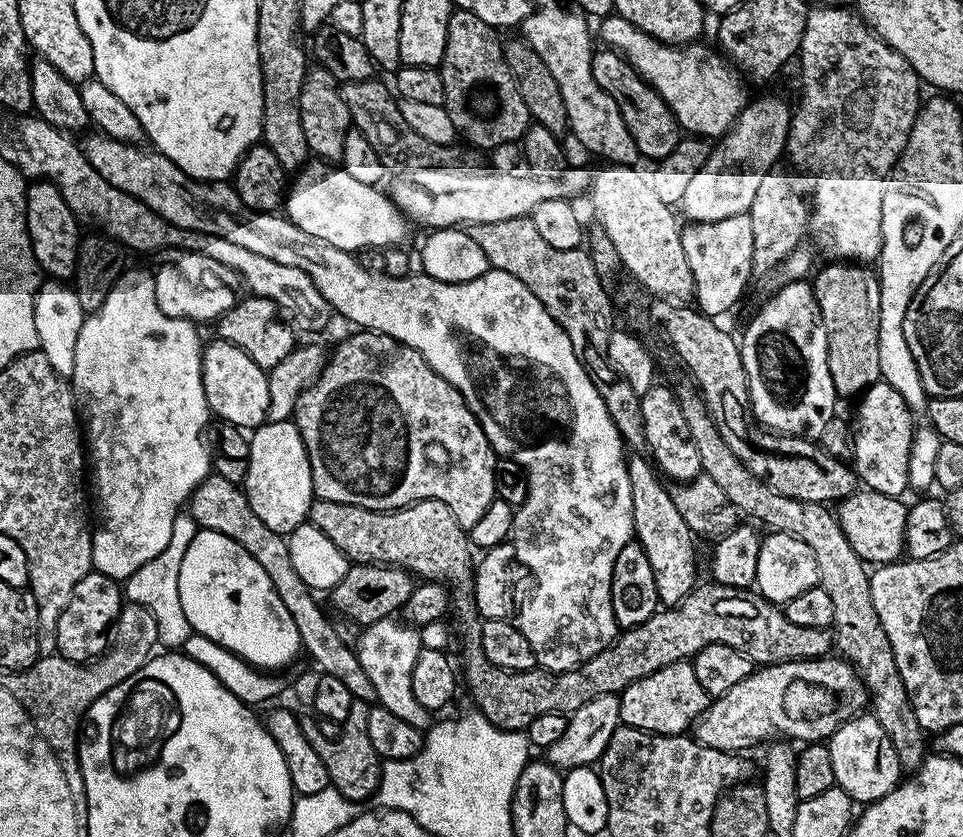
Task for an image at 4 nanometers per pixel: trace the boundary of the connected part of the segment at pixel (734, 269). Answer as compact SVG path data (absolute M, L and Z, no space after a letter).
M743 212L718 222L692 222L687 227L681 231L680 237L692 275L695 307L705 316L720 318L723 312L730 311L739 302L748 280L753 279L754 233L750 227L750 218L747 212Z

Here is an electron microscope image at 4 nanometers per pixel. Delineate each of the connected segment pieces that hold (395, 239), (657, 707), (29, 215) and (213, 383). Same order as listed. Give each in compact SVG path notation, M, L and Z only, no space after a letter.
M309 162L295 173L294 179L286 192L286 216L298 230L306 230L306 234L353 254L364 248L385 250L405 243L410 220L387 191L379 192L377 185L358 182L344 168L328 162Z
M679 660L670 666L662 666L662 670L654 670L654 674L626 686L619 697L621 725L654 732L657 736L687 733L710 703L708 692L702 690L702 682L698 682L698 674L694 674L694 666L688 660Z
M33 181L25 189L25 216L27 234L31 249L41 271L51 279L66 282L76 272L77 250L80 247L82 232L79 232L79 219L73 214L61 192L48 181Z
M213 338L205 343L200 357L202 386L206 402L213 417L225 420L241 430L255 430L269 419L271 392L268 385L268 372L250 358L238 346Z

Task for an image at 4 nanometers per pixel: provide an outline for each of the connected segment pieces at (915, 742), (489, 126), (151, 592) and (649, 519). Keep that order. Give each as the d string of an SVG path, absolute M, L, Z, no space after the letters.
M683 379L674 384L674 391L682 406L682 418L686 418L686 426L690 426L690 438L694 438L694 446L698 446L703 475L714 478L715 484L722 490L722 494L726 494L726 498L730 498L741 517L757 525L765 524L765 529L773 532L790 534L810 546L814 562L818 566L818 587L826 590L826 594L830 594L830 602L834 602L835 651L860 673L864 687L868 689L871 715L876 717L882 730L886 730L886 738L890 738L898 754L901 769L908 774L915 772L926 755L926 733L914 714L914 706L906 694L902 674L898 674L898 662L894 662L890 638L886 638L886 630L882 630L880 619L874 610L874 602L870 598L869 569L854 550L854 546L850 546L837 513L827 504L803 504L801 500L791 500L778 494L769 484L763 484L752 471L745 468L734 450L726 446L714 418L710 418L699 388L691 379Z
M463 10L453 11L446 34L446 50L438 66L444 87L443 105L450 114L450 122L454 122L461 137L465 136L470 143L485 150L494 149L500 143L517 143L530 123L526 102L522 102L522 94L518 94L518 86L510 74L510 66L506 66L501 37L496 36L499 36L497 29L482 22L478 14Z
M177 514L174 526L170 530L170 542L166 542L166 550L158 554L158 558L150 558L146 566L138 566L134 574L123 581L122 592L131 603L140 604L150 614L154 614L154 622L158 622L158 641L165 649L183 649L189 635L193 633L190 622L186 618L186 610L182 610L182 598L178 594L178 574L182 570L182 558L186 558L186 550L190 550L190 542L194 542L198 525L191 514Z
M633 455L628 461L630 494L634 498L634 540L642 546L642 550L646 550L646 558L650 558L650 570L654 570L654 586L658 586L661 605L681 604L698 584L696 548L692 545L694 533L690 526L686 526L682 514L678 514L672 493L667 487L664 489L665 481L658 475L657 469L645 460Z

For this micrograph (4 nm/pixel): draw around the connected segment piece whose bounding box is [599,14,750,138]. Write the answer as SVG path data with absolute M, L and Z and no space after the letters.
M615 14L603 17L599 24L600 36L608 43L605 45L620 53L663 98L685 133L696 138L719 138L732 127L744 105L749 103L750 95L744 89L741 73L715 47L707 48L704 42L693 42L683 47L662 44L626 22L626 18Z

